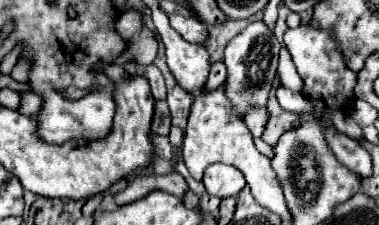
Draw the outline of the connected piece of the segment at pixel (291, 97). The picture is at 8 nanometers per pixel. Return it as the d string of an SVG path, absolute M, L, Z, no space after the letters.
M285 87L277 89L277 101L279 101L279 105L283 109L293 111L293 113L303 113L303 111L307 111L311 107L301 93L295 93L295 91L285 89Z

